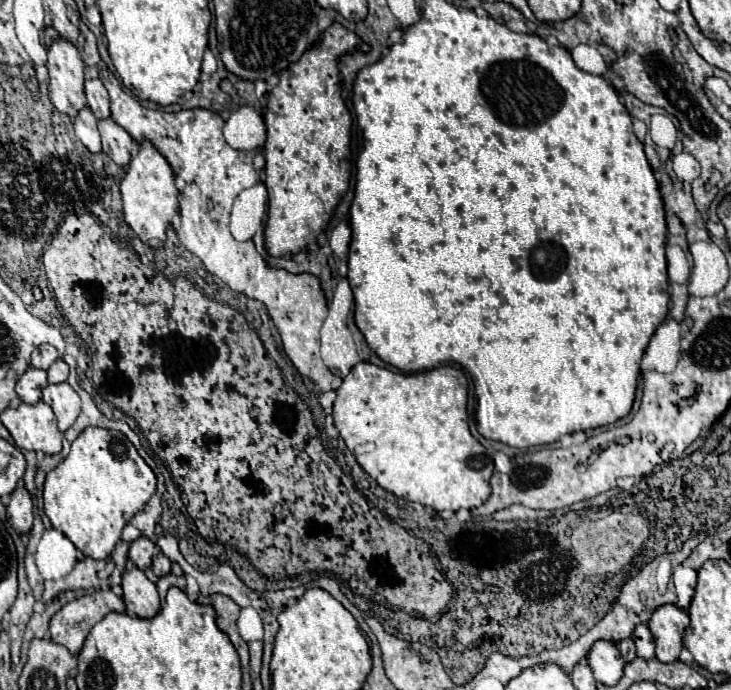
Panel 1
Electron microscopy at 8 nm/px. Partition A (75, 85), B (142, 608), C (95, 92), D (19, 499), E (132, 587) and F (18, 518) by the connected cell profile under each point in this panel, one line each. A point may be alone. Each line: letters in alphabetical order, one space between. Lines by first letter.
A
B E
C
D F

